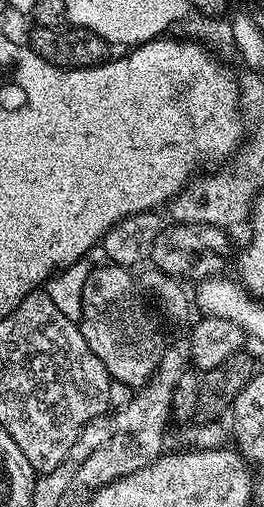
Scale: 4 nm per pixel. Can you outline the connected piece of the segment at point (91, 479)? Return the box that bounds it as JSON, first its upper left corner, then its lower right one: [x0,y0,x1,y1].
[79,317,244,488]

